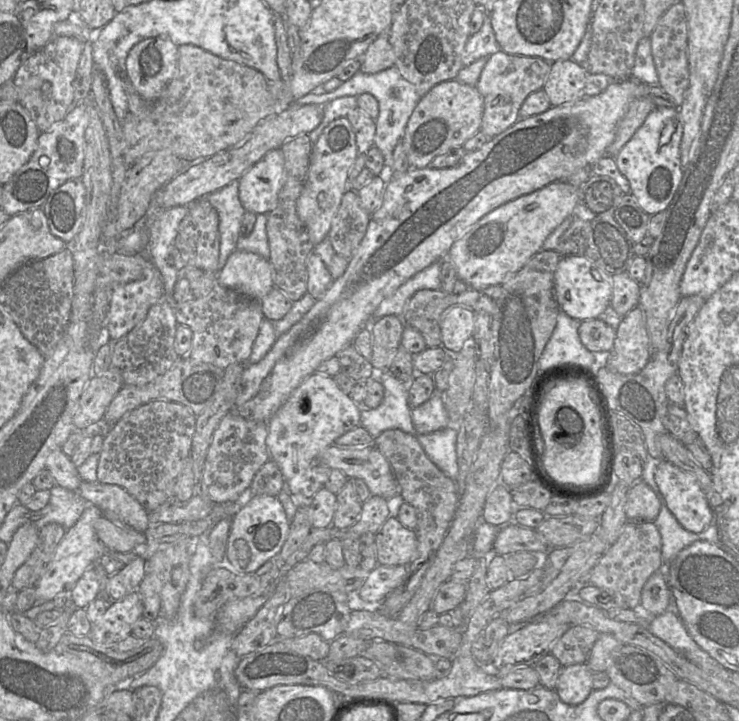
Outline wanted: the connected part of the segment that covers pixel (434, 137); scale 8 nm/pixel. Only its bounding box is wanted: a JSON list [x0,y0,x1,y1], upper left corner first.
[402,78,484,168]

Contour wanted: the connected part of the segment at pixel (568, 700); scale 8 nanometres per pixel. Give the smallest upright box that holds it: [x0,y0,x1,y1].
[555,663,593,705]

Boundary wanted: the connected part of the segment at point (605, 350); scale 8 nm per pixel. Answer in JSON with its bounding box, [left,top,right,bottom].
[578,317,616,355]

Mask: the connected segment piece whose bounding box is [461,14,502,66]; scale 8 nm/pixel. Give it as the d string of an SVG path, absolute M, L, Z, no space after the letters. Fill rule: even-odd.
M486 14L481 29L468 38L461 61L463 66L468 66L482 57L490 57L501 50L493 31L490 14Z

